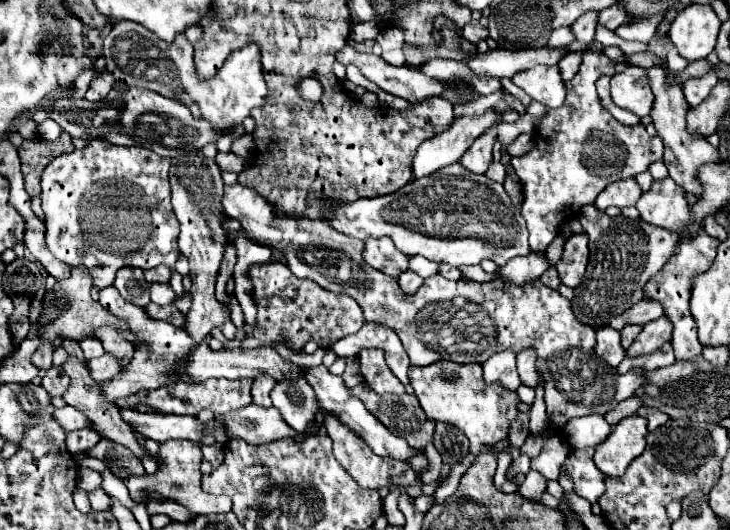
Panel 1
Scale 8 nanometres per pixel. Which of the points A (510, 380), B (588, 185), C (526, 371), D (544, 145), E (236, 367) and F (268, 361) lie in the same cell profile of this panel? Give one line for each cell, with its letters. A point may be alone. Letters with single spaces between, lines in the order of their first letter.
A
B D
C
E F

